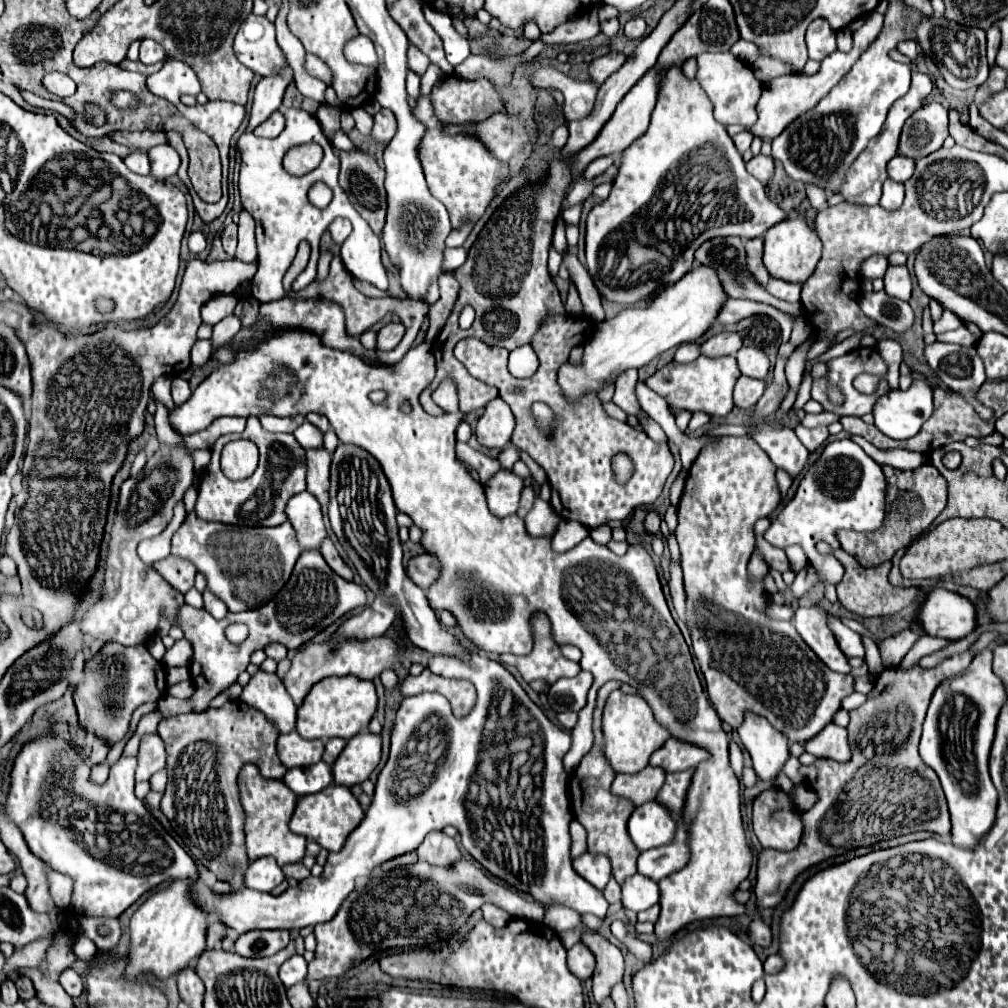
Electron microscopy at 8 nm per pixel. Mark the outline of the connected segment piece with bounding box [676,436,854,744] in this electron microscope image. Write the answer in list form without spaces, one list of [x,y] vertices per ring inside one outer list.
[[[720,436],[706,444],[694,460],[686,486],[678,504],[676,538],[680,544],[684,590],[686,590],[686,622],[692,636],[692,650],[706,678],[706,692],[722,722],[738,728],[744,712],[750,710],[778,728],[790,742],[806,742],[822,730],[840,710],[840,700],[852,694],[852,676],[830,670],[802,642],[792,622],[770,620],[764,614],[764,584],[752,584],[746,572],[748,556],[754,550],[752,526],[758,518],[772,514],[780,504],[776,484],[776,466],[748,436]]]

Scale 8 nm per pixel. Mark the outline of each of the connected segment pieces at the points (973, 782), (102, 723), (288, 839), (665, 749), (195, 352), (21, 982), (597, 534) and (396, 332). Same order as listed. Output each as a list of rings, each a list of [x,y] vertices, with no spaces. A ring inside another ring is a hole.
[[[984,648],[976,654],[970,666],[934,690],[930,708],[924,722],[924,732],[920,740],[920,756],[940,778],[950,816],[952,816],[952,842],[958,848],[974,848],[980,838],[992,828],[998,792],[988,774],[988,756],[994,740],[996,718],[1006,694],[1002,680],[992,672],[992,650]],[[972,754],[974,758],[968,758]]]
[[[110,642],[86,665],[85,674],[92,673],[92,684],[76,684],[74,688],[74,704],[80,720],[80,728],[92,732],[102,738],[106,744],[120,742],[128,728],[132,712],[144,704],[158,700],[164,696],[162,692],[162,664],[152,658],[144,644],[138,646],[122,646]],[[108,658],[108,668],[107,668]]]
[[[246,764],[238,776],[238,790],[240,802],[246,814],[246,854],[248,860],[258,860],[262,856],[276,858],[278,866],[294,864],[304,858],[306,852],[306,838],[290,832],[288,822],[296,806],[296,794],[282,782],[282,780],[268,780],[262,778],[260,770],[254,764]]]
[[[670,738],[660,750],[656,750],[650,758],[650,766],[660,766],[664,772],[682,772],[698,766],[698,762],[706,760],[710,754],[698,746],[690,746],[688,742],[678,742]]]
[[[198,340],[192,348],[192,364],[202,366],[206,358],[212,356],[212,342],[210,340]]]
[[[18,978],[15,986],[21,1000],[29,1000],[36,995],[33,984],[28,978]]]
[[[608,524],[596,526],[596,528],[592,528],[592,530],[590,530],[590,536],[592,536],[596,542],[606,544],[606,542],[612,538],[612,534],[610,534],[610,526],[608,526]]]
[[[390,322],[388,326],[384,326],[380,332],[378,332],[378,340],[376,340],[376,350],[380,352],[388,352],[388,350],[394,350],[398,346],[398,342],[402,340],[404,336],[404,324],[394,324]]]

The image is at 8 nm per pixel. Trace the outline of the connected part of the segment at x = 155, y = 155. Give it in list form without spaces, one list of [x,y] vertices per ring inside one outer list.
[[[160,144],[160,146],[150,148],[148,150],[148,160],[150,160],[152,176],[156,180],[166,180],[166,178],[174,176],[178,166],[180,166],[178,152],[168,144]]]

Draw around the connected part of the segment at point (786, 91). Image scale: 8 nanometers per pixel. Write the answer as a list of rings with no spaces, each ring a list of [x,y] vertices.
[[[872,12],[866,20],[866,24],[862,28],[858,28],[854,32],[854,46],[848,54],[844,52],[834,52],[832,56],[826,56],[822,60],[820,70],[814,76],[802,76],[802,74],[786,74],[786,76],[778,76],[770,82],[764,84],[762,96],[758,100],[760,106],[760,118],[756,120],[756,124],[752,126],[752,134],[754,136],[768,136],[768,138],[776,138],[778,134],[782,134],[782,130],[794,122],[796,118],[800,118],[802,114],[806,114],[810,108],[814,108],[838,82],[840,78],[852,68],[852,64],[860,58],[860,54],[870,46],[870,42],[874,42],[874,38],[880,34],[882,30],[882,14]]]

